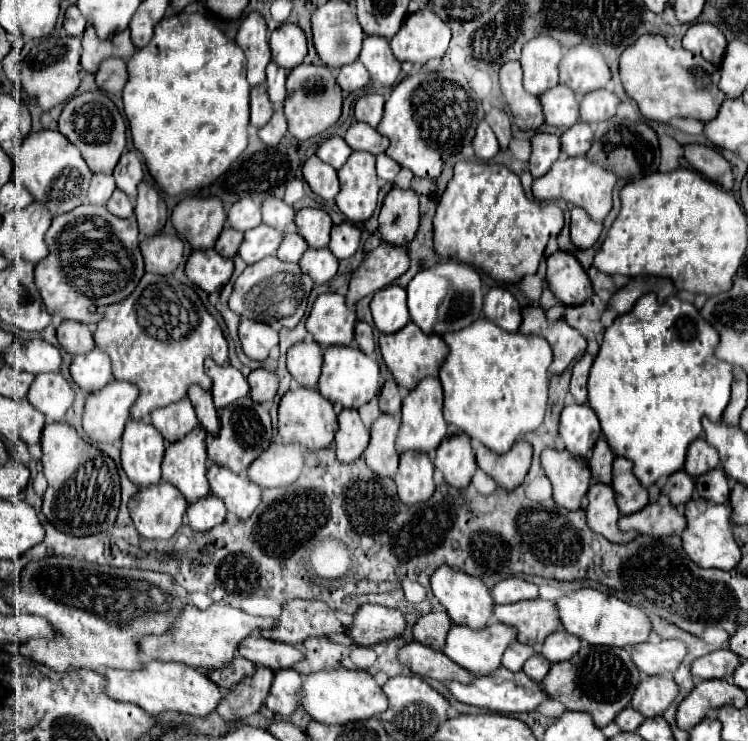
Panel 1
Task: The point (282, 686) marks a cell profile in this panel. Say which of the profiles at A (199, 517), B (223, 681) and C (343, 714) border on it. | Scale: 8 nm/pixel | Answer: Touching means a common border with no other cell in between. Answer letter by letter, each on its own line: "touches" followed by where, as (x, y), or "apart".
A: apart
B: apart
C: touches (298, 692)

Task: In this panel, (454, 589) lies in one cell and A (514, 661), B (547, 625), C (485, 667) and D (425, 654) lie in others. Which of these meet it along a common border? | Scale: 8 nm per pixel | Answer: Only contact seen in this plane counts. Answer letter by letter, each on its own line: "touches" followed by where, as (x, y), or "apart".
A: apart
B: touches (492, 612)
C: touches (470, 626)
D: apart

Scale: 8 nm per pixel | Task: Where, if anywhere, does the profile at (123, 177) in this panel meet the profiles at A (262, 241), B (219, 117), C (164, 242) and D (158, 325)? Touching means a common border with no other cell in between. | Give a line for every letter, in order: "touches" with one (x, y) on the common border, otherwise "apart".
A: apart
B: touches (142, 160)
C: apart
D: apart

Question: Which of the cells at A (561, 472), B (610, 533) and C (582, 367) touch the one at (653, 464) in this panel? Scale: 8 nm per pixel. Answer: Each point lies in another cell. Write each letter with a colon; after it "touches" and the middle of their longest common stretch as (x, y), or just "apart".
A: apart
B: apart
C: touches (588, 380)

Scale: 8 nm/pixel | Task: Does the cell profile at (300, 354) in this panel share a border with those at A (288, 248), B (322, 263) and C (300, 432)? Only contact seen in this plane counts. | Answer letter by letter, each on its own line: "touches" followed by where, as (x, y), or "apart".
A: apart
B: apart
C: touches (308, 387)

